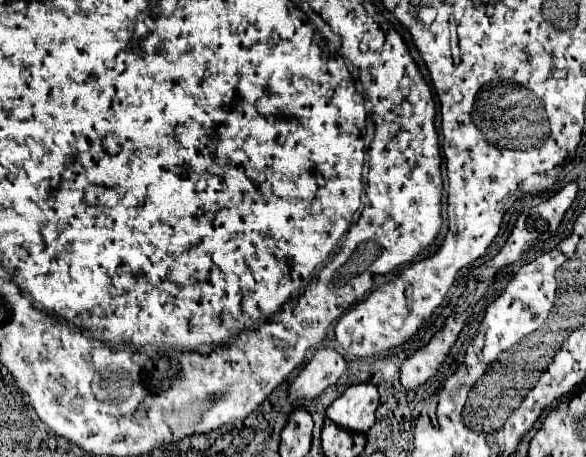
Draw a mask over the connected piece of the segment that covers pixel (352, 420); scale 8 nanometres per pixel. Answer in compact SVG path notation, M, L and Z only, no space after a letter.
M374 384L348 386L340 398L336 398L328 408L326 416L338 426L356 432L368 432L374 424L374 412L378 408L378 390Z

